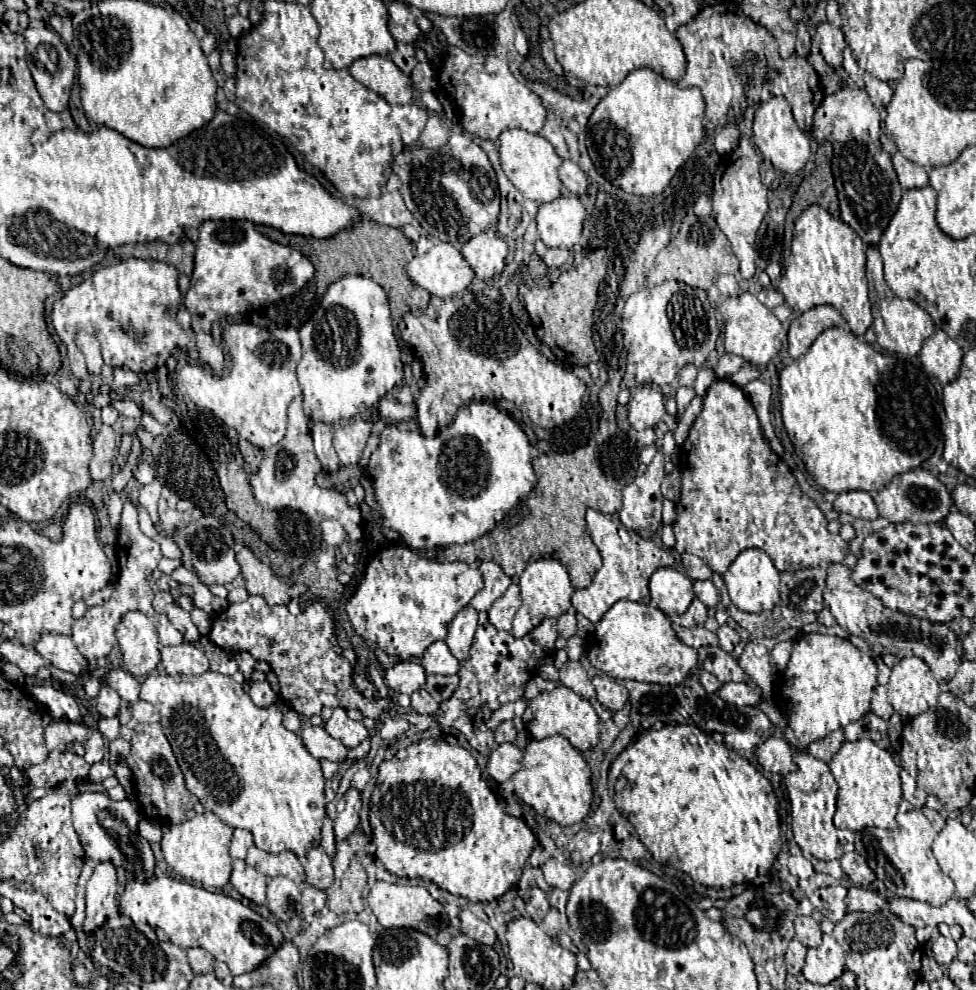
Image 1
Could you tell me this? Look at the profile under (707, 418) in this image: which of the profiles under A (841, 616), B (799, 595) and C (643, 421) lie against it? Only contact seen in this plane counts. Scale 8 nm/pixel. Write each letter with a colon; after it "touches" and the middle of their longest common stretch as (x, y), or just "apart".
A: touches (835, 562)
B: touches (804, 568)
C: apart

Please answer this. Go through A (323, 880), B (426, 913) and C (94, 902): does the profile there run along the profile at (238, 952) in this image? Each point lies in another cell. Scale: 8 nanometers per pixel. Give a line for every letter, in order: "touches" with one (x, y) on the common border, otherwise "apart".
A: apart
B: apart
C: touches (117, 901)

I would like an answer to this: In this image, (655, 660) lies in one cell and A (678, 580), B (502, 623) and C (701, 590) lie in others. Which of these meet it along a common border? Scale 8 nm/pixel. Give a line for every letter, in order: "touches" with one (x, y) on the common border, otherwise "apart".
A: touches (663, 611)
B: apart
C: apart

